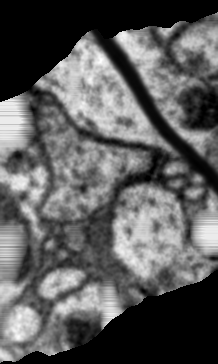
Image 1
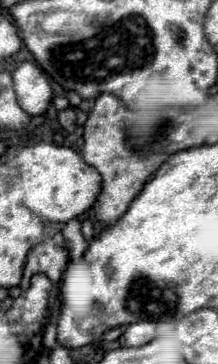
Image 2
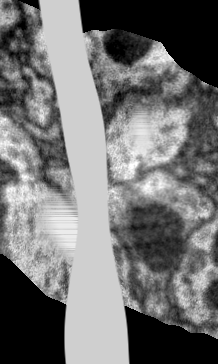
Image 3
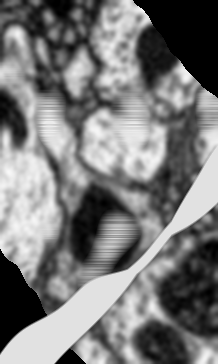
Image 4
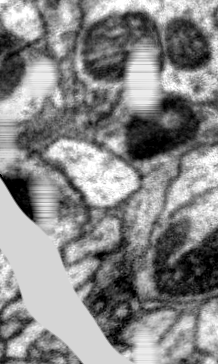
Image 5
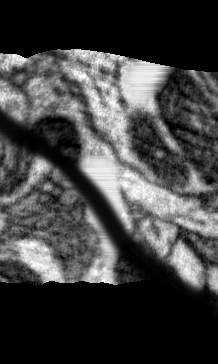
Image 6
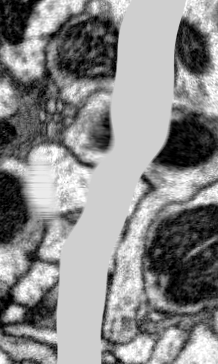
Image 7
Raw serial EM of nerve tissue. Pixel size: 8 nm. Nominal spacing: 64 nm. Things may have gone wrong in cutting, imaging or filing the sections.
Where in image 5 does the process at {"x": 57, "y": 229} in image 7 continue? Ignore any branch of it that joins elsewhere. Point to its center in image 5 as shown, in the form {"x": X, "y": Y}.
{"x": 105, "y": 239}

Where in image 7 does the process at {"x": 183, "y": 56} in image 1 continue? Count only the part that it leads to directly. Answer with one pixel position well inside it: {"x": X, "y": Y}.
{"x": 203, "y": 362}

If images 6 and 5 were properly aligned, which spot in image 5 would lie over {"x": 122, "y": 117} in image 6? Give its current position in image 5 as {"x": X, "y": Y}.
{"x": 209, "y": 185}

